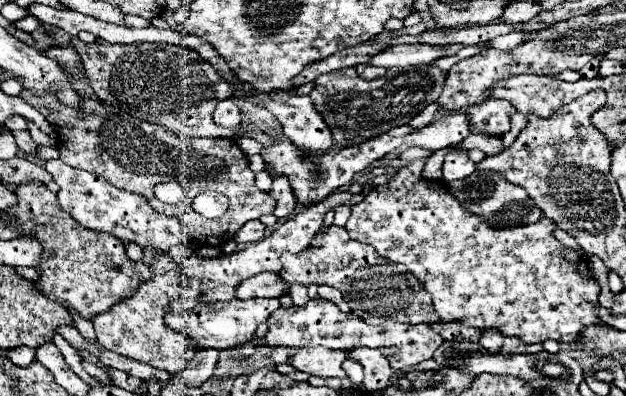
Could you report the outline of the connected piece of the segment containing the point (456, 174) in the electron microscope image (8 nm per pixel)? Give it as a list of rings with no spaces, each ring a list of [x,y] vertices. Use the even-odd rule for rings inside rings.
[[[449,151],[443,163],[443,179],[447,183],[455,179],[465,179],[475,171],[475,163],[467,157],[465,151]]]

